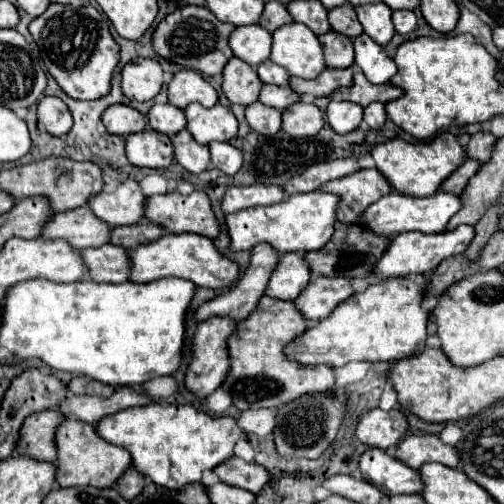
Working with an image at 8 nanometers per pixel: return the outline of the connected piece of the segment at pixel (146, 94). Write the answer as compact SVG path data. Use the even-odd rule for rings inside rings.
M144 58L142 62L130 62L122 70L122 92L134 102L152 100L160 92L162 82L162 68L150 58Z

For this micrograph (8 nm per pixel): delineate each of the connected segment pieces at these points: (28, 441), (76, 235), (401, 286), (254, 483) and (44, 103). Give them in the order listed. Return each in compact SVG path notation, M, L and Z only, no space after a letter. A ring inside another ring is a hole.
M44 410L38 414L32 414L22 424L20 442L16 446L16 454L32 454L34 458L42 458L46 462L56 462L58 450L56 450L56 430L64 422L64 416L60 410Z
M80 206L74 210L58 212L46 224L44 238L62 238L68 240L74 248L84 250L90 246L104 246L110 242L112 228L96 218L88 206Z
M422 276L410 278L388 278L380 284L370 284L364 292L352 294L326 322L314 324L298 344L292 342L286 348L290 360L302 364L328 364L332 368L344 366L352 360L402 360L424 352L428 338L428 320L430 312L422 308L426 298L426 280Z
M238 456L230 458L230 462L224 462L222 466L218 466L218 472L222 482L230 484L230 486L238 486L244 490L250 490L252 494L262 492L262 488L268 484L270 474L266 468L262 468L256 462L246 462Z
M44 96L38 102L38 122L42 122L52 136L64 136L72 128L72 114L60 98Z

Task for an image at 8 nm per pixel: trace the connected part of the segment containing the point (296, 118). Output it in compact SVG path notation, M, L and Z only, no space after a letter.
M298 100L286 110L282 110L282 130L292 138L314 136L324 124L326 124L324 114L312 102Z

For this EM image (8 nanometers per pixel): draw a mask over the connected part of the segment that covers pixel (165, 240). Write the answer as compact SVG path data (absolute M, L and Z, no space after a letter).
M192 232L184 234L164 234L160 240L154 240L150 244L142 244L136 250L130 250L130 258L134 262L134 270L130 280L132 282L156 282L162 278L184 278L196 282L196 286L206 288L226 288L232 286L240 276L238 262L226 258L218 252L214 240L206 236L198 236Z

